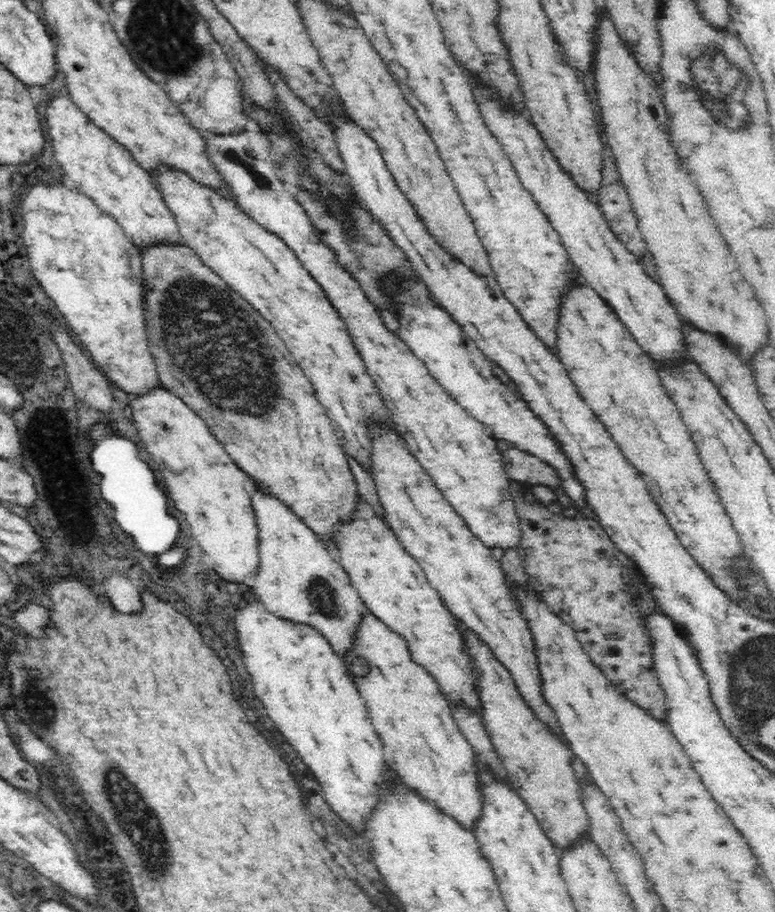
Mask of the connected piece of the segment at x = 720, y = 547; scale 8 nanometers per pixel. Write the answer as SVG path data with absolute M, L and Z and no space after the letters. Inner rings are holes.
M570 280L570 284L562 290L562 296L560 296L560 312L558 312L558 328L556 328L556 338L558 338L558 340L556 340L556 346L554 346L554 348L556 348L556 354L558 354L558 356L562 356L559 361L564 362L566 370L568 370L567 375L570 378L574 378L572 382L574 382L574 386L576 386L578 394L582 394L582 396L584 396L582 400L594 411L594 414L600 418L601 424L606 426L608 433L612 434L611 437L613 438L613 441L618 443L618 446L621 448L621 453L626 457L626 460L629 460L643 476L653 499L657 501L661 511L665 513L669 523L673 525L673 529L677 532L681 543L685 545L685 548L688 549L689 553L699 562L700 566L706 571L715 584L720 589L723 589L730 596L730 598L732 598L732 600L735 600L735 596L729 592L731 589L731 584L729 584L725 576L723 576L722 564L725 563L726 558L731 556L732 553L743 552L743 546L739 541L738 533L734 530L732 521L726 514L726 511L724 510L724 507L722 506L722 503L714 490L714 486L712 486L711 480L708 478L708 474L706 474L706 469L703 467L700 458L698 458L696 445L692 438L690 438L688 428L686 428L686 426L684 426L684 422L680 420L678 410L674 408L674 402L666 396L666 392L664 392L664 388L662 388L662 384L660 384L660 380L658 380L658 374L656 374L656 370L654 370L654 364L652 364L652 360L650 360L648 352L644 352L644 350L642 350L642 346L634 340L634 336L626 330L626 326L618 320L618 316L614 314L614 310L612 310L610 305L606 304L606 302L602 300L600 294L598 294L596 290L592 290L592 287L589 284L588 286L586 286L586 284L587 283L585 281L584 284L580 284L578 280Z

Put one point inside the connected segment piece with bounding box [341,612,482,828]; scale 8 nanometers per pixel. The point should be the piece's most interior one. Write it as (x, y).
(407, 708)

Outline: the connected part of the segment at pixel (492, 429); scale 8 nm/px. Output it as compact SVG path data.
M388 268L382 269L375 274L375 286L378 286L382 297L388 298L384 306L390 308L398 324L397 333L401 339L412 349L414 355L422 360L429 373L449 392L458 403L460 403L478 422L485 424L491 436L498 440L511 442L512 446L519 451L524 451L534 458L546 463L546 466L554 470L555 478L558 479L559 486L571 502L569 512L582 514L583 518L590 519L590 522L597 524L601 528L601 516L597 515L597 507L592 503L584 480L578 475L576 464L573 463L572 456L565 451L564 445L555 436L554 430L546 425L532 408L529 401L521 396L521 393L513 384L506 384L499 376L493 372L492 362L477 347L477 344L466 334L462 326L454 321L453 316L444 310L433 298L430 289L424 284L419 276L412 269L405 272L405 269Z

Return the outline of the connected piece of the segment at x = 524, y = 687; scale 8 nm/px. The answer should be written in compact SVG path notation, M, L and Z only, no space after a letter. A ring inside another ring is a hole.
M370 412L365 417L366 436L370 438L372 452L368 454L367 470L370 471L376 494L385 521L397 533L397 537L405 545L406 550L418 561L422 571L426 573L429 583L438 589L445 605L452 610L454 616L458 616L468 628L477 632L482 640L486 641L494 651L498 660L501 660L506 668L510 669L512 676L517 681L521 695L525 697L529 705L544 721L554 724L554 716L550 714L550 707L546 706L542 698L542 682L538 680L538 663L534 654L534 641L530 636L530 629L518 615L510 599L507 598L506 582L503 580L503 572L499 561L492 559L491 547L487 547L469 528L467 522L455 511L455 508L444 498L431 476L424 470L419 460L410 452L403 436L396 430L393 420L380 417L376 412Z

